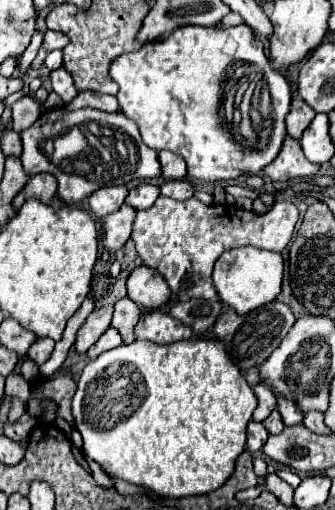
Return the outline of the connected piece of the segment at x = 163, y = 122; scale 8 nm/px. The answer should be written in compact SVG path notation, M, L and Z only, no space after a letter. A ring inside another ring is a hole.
M184 25L174 29L166 39L144 43L140 51L118 57L112 63L110 77L120 85L118 103L122 113L140 129L142 141L154 149L168 149L184 157L188 165L188 177L198 181L230 181L246 175L256 175L262 167L270 165L282 141L286 139L286 113L290 111L290 83L276 71L266 53L264 43L254 35L248 25L236 27L200 27ZM234 61L248 61L262 69L264 81L272 95L274 127L268 145L260 151L246 151L224 131L218 115L220 97L224 95L222 81L226 67Z

